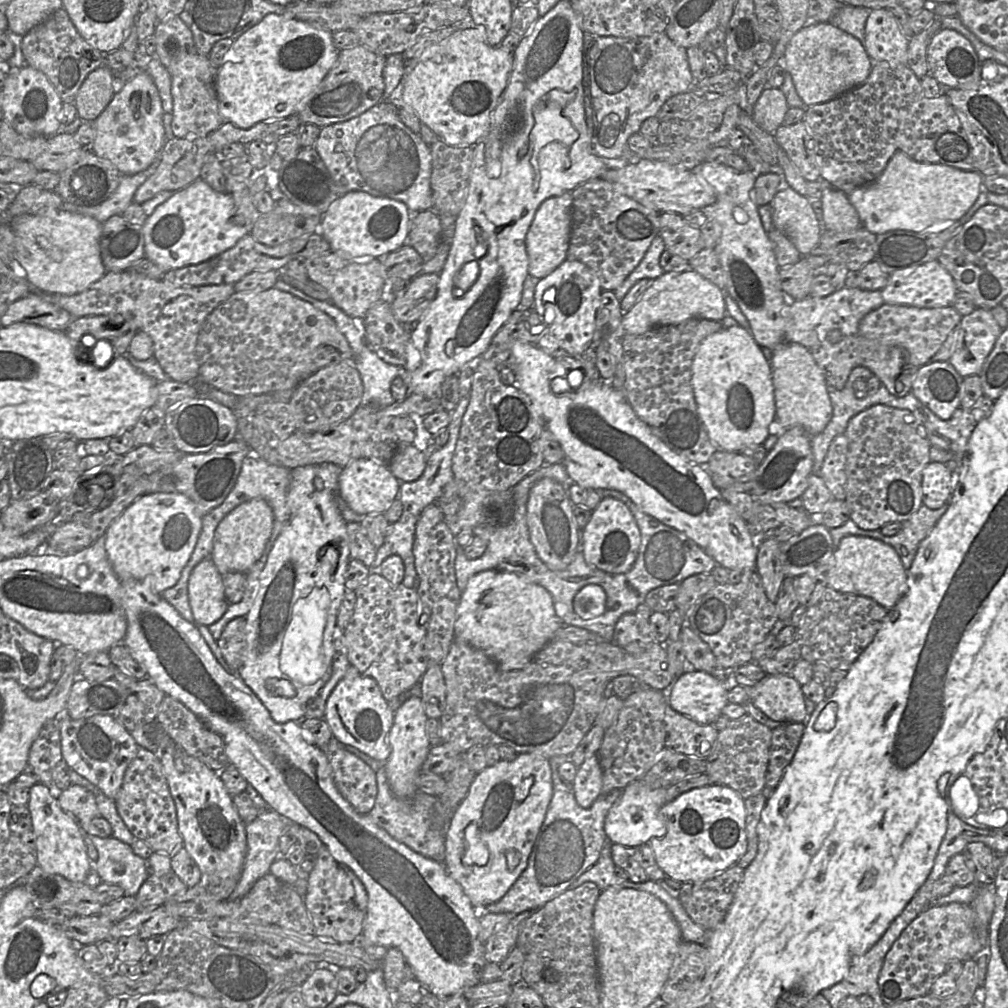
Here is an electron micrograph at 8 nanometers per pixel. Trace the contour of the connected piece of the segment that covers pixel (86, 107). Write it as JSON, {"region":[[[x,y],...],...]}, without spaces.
{"region":[[[104,65],[86,77],[74,101],[78,117],[94,121],[100,116],[115,94],[113,81],[114,76]]]}

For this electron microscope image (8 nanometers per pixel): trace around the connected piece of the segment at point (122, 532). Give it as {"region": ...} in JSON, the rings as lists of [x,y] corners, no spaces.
{"region":[[[150,493],[139,497],[107,528],[105,549],[112,569],[119,580],[147,582],[158,594],[175,586],[189,561],[202,527],[202,517],[193,503],[178,493]]]}

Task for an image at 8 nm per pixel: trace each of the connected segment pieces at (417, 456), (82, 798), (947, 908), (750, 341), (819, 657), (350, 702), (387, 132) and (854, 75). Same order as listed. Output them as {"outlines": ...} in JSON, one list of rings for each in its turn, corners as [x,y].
{"outlines":[[[[400,443],[388,468],[400,482],[412,482],[423,474],[426,459],[427,453],[420,443]]],[[[70,784],[57,798],[61,809],[78,822],[100,817],[94,795],[79,785]]],[[[949,903],[942,906],[930,906],[921,912],[901,933],[887,952],[878,977],[880,996],[886,1005],[924,996],[930,993],[933,982],[945,972],[946,965],[953,959],[965,961],[988,950],[989,928],[979,930],[976,916],[970,904]]],[[[740,325],[722,328],[708,335],[699,345],[692,362],[691,384],[697,412],[711,441],[718,449],[740,452],[749,445],[763,444],[769,435],[769,425],[776,418],[774,386],[771,363],[749,329]]],[[[826,587],[820,599],[807,608],[793,641],[755,662],[768,675],[791,674],[792,668],[800,660],[807,660],[811,663],[823,661],[832,670],[848,671],[874,639],[887,612],[887,609],[871,598],[841,593]]],[[[350,665],[327,698],[323,719],[340,743],[353,746],[375,760],[385,762],[390,755],[388,733],[393,724],[393,715],[377,682]]],[[[383,99],[354,118],[321,127],[314,147],[329,171],[339,196],[349,191],[364,191],[375,197],[401,201],[410,210],[432,209],[432,156],[430,147],[423,141],[420,134],[413,132],[401,121],[397,107],[390,101]]],[[[808,22],[791,38],[783,54],[783,68],[791,75],[797,94],[807,107],[860,86],[873,63],[857,38],[827,22]]]]}

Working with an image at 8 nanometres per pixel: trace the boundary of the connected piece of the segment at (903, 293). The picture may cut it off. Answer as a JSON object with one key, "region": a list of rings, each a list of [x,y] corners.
{"region":[[[937,259],[916,268],[906,268],[893,272],[881,292],[884,302],[888,304],[938,308],[953,305],[958,289],[951,274]]]}

